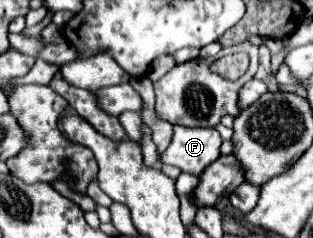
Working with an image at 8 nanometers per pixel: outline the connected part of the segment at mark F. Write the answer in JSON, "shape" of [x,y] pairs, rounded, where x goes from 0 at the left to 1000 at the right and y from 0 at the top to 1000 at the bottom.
{"shape":[[[556,525],[543,618],[518,668],[537,693],[562,693],[594,727],[639,735],[684,668],[703,660],[709,576],[677,534],[575,534]]]}

